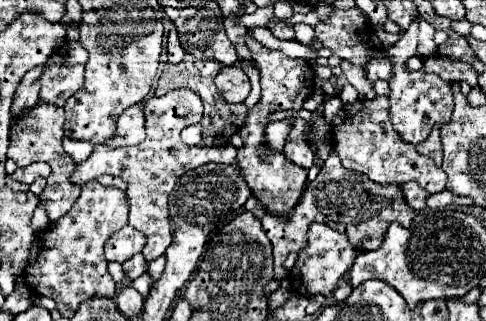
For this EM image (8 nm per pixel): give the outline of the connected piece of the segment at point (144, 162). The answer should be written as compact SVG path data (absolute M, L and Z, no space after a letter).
M176 89L166 93L164 97L150 97L144 103L144 115L146 115L146 139L136 147L122 147L122 149L110 149L104 145L96 145L92 155L76 165L76 173L72 173L70 181L74 185L84 185L104 173L122 177L128 183L128 205L130 205L130 217L128 225L142 231L148 239L142 255L146 261L154 261L156 257L164 255L166 247L172 241L172 229L170 229L170 215L168 215L168 197L176 185L176 179L184 175L190 169L196 169L204 163L234 163L236 161L236 147L190 147L180 139L180 131L188 125L200 123L202 119L202 101L194 91L188 89Z

